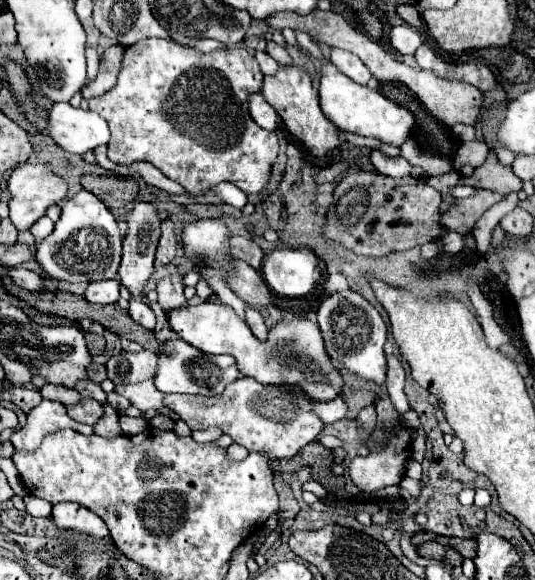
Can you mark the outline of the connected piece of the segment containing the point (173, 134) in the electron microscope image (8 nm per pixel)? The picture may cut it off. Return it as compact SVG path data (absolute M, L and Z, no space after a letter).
M145 39L125 49L115 87L105 95L91 99L89 109L109 123L111 161L125 165L147 161L191 193L207 191L221 181L229 181L251 195L259 193L269 183L271 167L279 153L277 135L261 129L247 111L247 97L257 93L261 83L263 75L259 65L247 49L201 53L167 39Z

